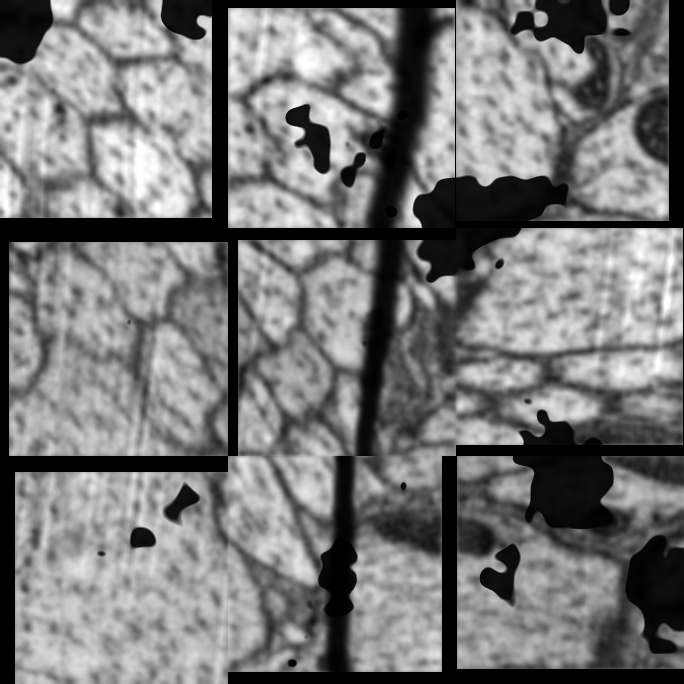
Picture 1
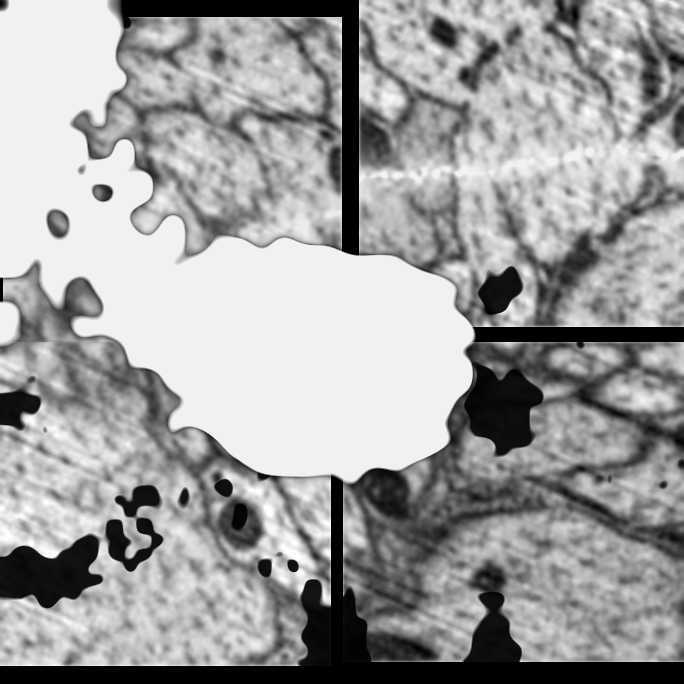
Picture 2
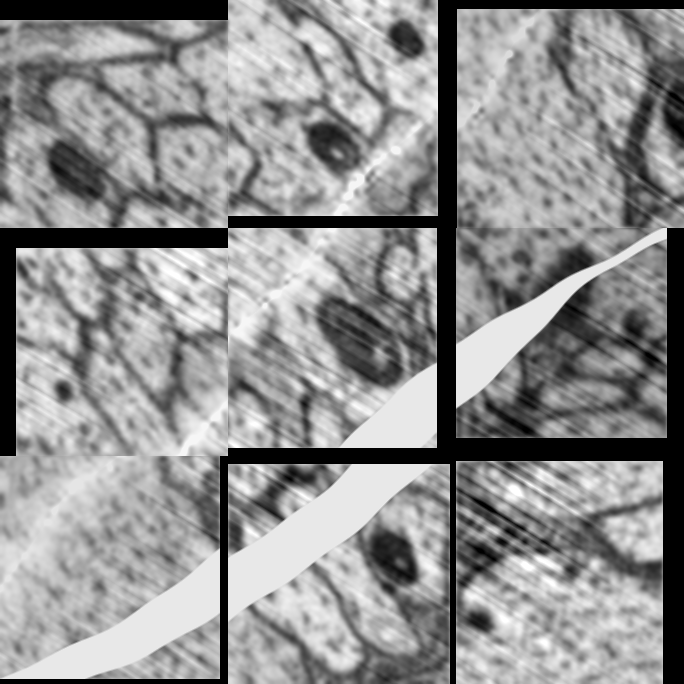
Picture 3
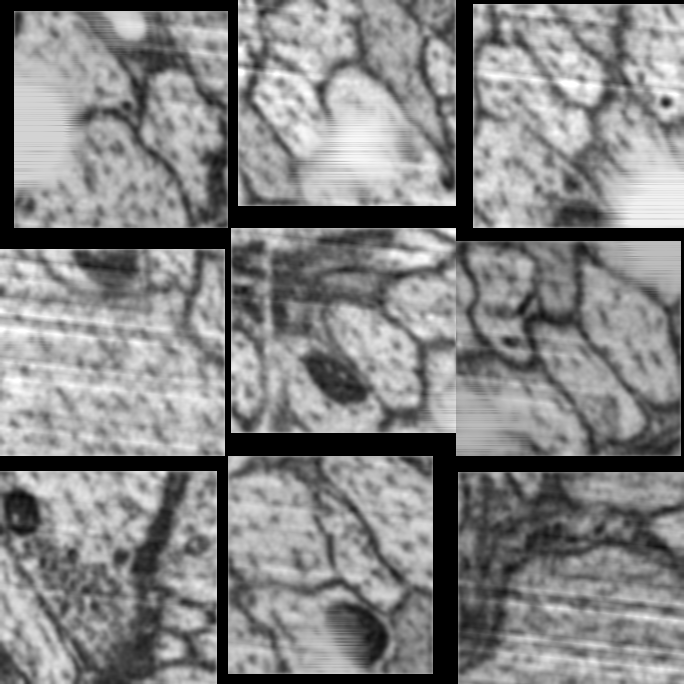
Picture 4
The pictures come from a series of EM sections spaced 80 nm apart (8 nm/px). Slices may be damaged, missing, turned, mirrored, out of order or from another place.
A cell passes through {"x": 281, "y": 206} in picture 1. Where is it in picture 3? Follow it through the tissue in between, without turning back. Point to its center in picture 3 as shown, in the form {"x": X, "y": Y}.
{"x": 250, "y": 247}

